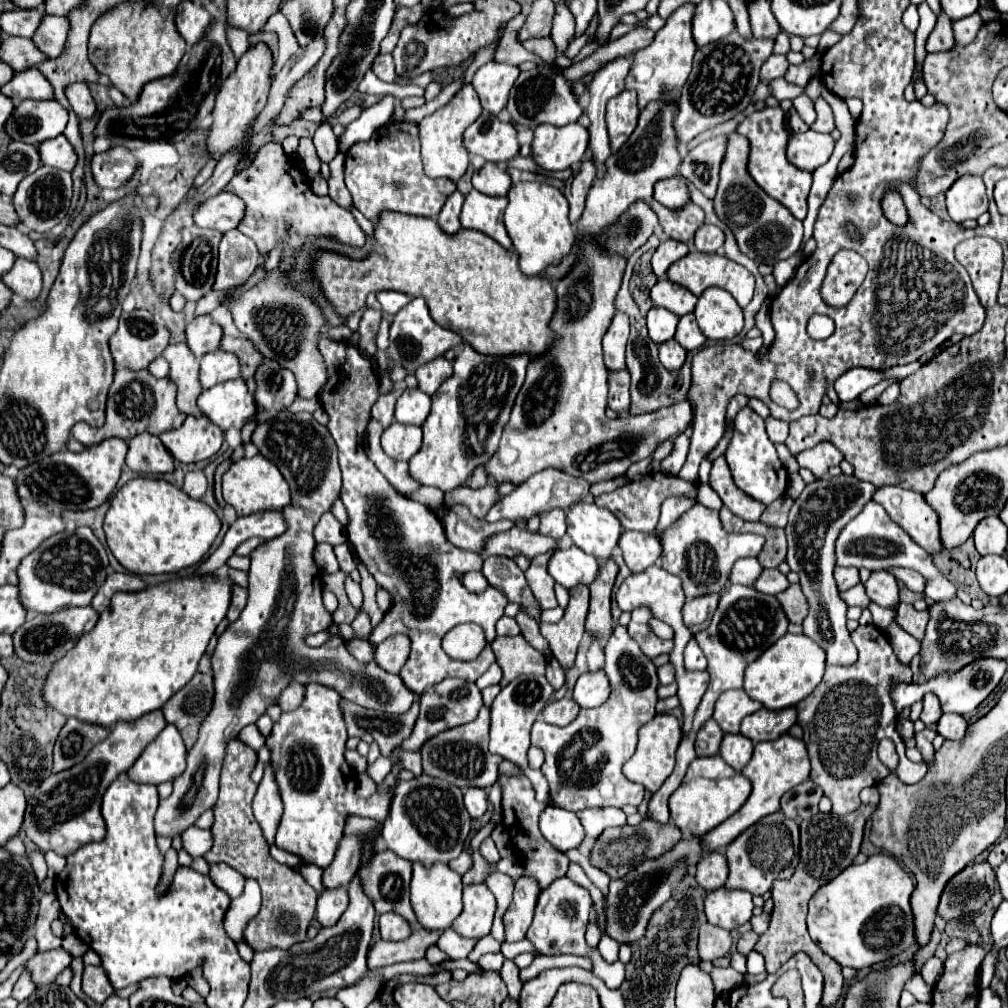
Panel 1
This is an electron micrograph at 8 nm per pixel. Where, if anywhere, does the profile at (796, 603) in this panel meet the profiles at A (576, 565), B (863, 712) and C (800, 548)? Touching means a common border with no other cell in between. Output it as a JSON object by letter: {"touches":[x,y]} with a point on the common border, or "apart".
{"A":"apart","B":"apart","C":{"touches":[806,602]}}

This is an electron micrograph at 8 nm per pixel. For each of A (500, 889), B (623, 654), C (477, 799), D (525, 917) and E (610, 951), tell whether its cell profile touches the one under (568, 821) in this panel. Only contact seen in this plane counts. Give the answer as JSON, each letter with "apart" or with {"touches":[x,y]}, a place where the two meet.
{"A":"apart","B":{"touches":[562,808]},"C":"apart","D":"apart","E":"apart"}

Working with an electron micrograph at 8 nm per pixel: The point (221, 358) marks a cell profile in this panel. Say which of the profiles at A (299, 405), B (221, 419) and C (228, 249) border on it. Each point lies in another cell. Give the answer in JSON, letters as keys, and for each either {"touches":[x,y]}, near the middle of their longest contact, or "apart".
{"A":"apart","B":{"touches":[221,382]},"C":"apart"}

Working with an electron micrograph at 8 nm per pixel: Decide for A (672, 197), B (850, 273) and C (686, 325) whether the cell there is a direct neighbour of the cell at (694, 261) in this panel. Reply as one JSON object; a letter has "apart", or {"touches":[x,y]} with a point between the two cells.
{"A":"apart","B":"apart","C":"apart"}

